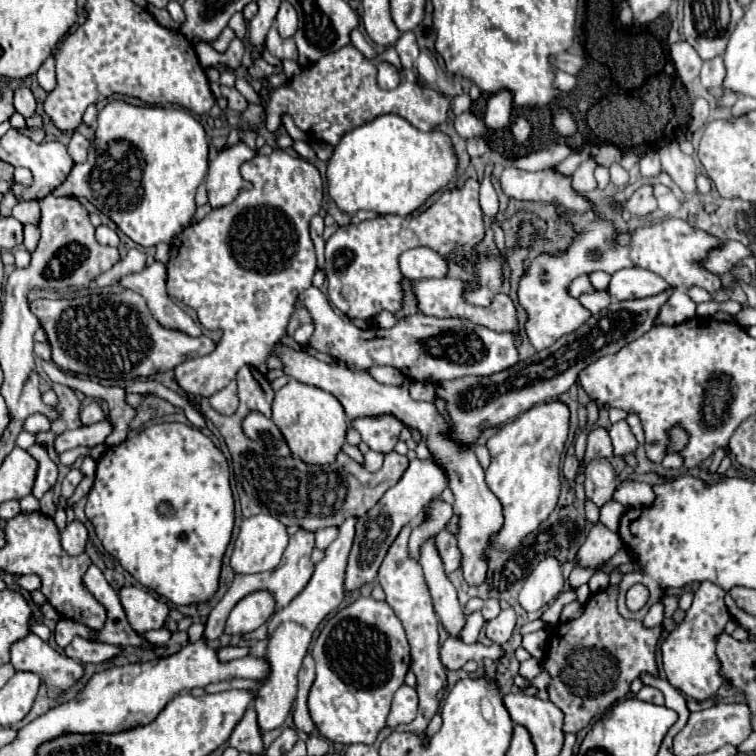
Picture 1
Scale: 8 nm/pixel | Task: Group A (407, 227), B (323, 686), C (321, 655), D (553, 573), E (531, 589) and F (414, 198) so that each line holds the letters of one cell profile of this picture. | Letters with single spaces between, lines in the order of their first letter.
A
B C
D E
F

